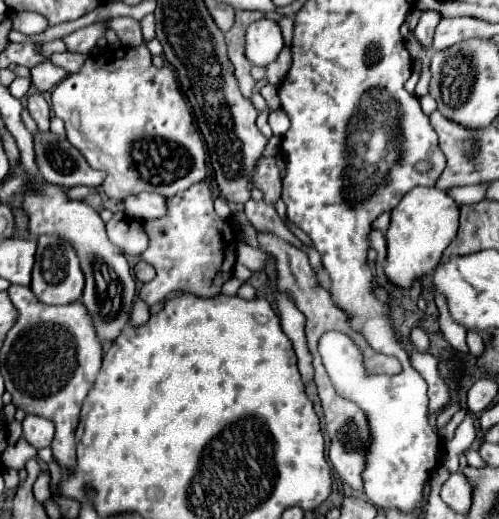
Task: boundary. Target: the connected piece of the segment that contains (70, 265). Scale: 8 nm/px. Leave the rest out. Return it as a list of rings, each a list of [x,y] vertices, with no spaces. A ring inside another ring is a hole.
[[[39,235],[35,267],[33,267],[33,281],[31,281],[31,291],[37,295],[37,299],[47,305],[69,305],[69,303],[79,301],[83,293],[83,285],[85,285],[85,277],[79,267],[75,247],[71,247],[69,241],[57,235]]]

